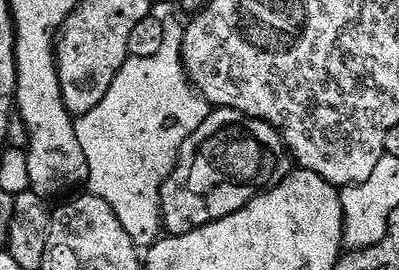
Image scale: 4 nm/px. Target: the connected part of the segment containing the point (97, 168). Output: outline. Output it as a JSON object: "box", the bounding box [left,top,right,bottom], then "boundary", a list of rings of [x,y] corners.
{"box":[73,16,211,247],"boundary":[[[166,16],[164,23],[163,43],[159,51],[146,57],[126,57],[115,79],[111,79],[111,87],[107,87],[103,99],[99,99],[91,111],[76,114],[73,122],[75,139],[79,139],[79,147],[83,147],[83,159],[87,159],[88,192],[103,199],[103,203],[115,211],[115,219],[123,223],[123,231],[127,231],[127,235],[131,235],[139,247],[152,245],[162,232],[161,188],[175,167],[183,139],[187,139],[187,135],[191,135],[191,131],[203,123],[211,108],[209,102],[189,82],[181,62],[182,22]]]}

